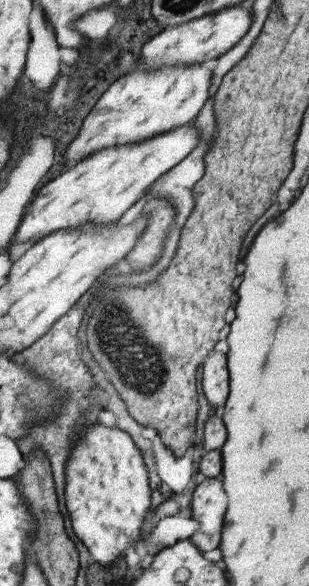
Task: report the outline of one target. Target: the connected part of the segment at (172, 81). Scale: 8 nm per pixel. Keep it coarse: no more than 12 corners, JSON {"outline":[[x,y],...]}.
{"outline":[[201,64],[139,69],[100,97],[66,165],[192,123]]}

